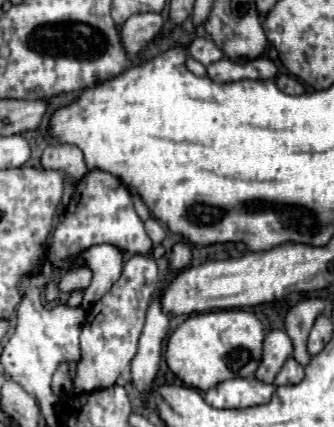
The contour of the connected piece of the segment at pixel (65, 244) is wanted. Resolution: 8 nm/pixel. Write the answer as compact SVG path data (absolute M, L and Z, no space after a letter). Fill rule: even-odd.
M92 169L88 175L84 175L84 179L78 181L78 191L72 197L64 217L60 217L60 221L52 233L52 241L48 247L48 259L56 265L56 277L52 279L52 283L46 285L48 301L54 301L60 297L56 283L64 271L72 269L72 265L66 263L66 257L76 255L96 243L112 243L124 251L130 251L132 255L136 255L136 253L146 255L152 249L152 241L144 231L144 223L134 211L130 191L122 183L122 179L118 179L106 171L100 171L100 169Z

